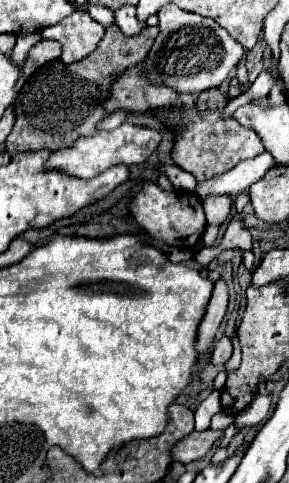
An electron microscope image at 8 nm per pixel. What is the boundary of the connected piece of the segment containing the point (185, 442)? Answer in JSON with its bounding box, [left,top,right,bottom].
[173,430,223,464]

